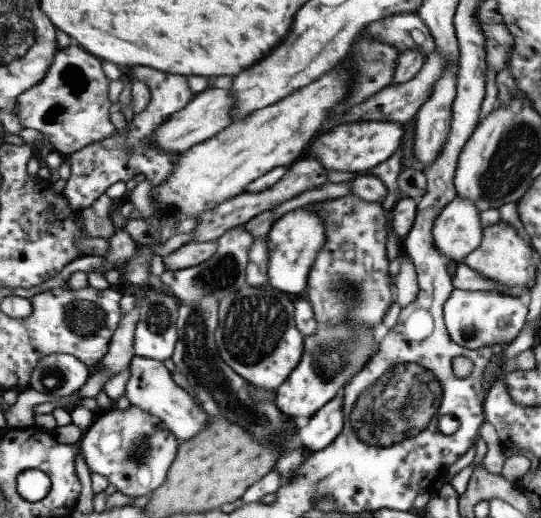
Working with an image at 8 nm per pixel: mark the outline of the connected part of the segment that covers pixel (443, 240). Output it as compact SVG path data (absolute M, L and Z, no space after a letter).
M456 197L450 203L446 204L446 207L442 209L432 226L434 246L436 246L436 248L442 252L442 256L446 256L454 266L462 264L464 258L472 254L472 252L480 246L482 237L483 227L477 204L463 197Z

